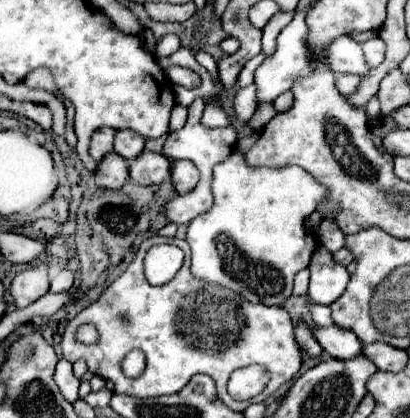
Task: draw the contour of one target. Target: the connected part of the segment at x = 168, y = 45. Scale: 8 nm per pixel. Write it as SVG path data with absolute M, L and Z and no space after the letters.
M165 34L161 40L157 40L155 46L155 56L171 56L175 50L179 50L181 42L175 34Z

